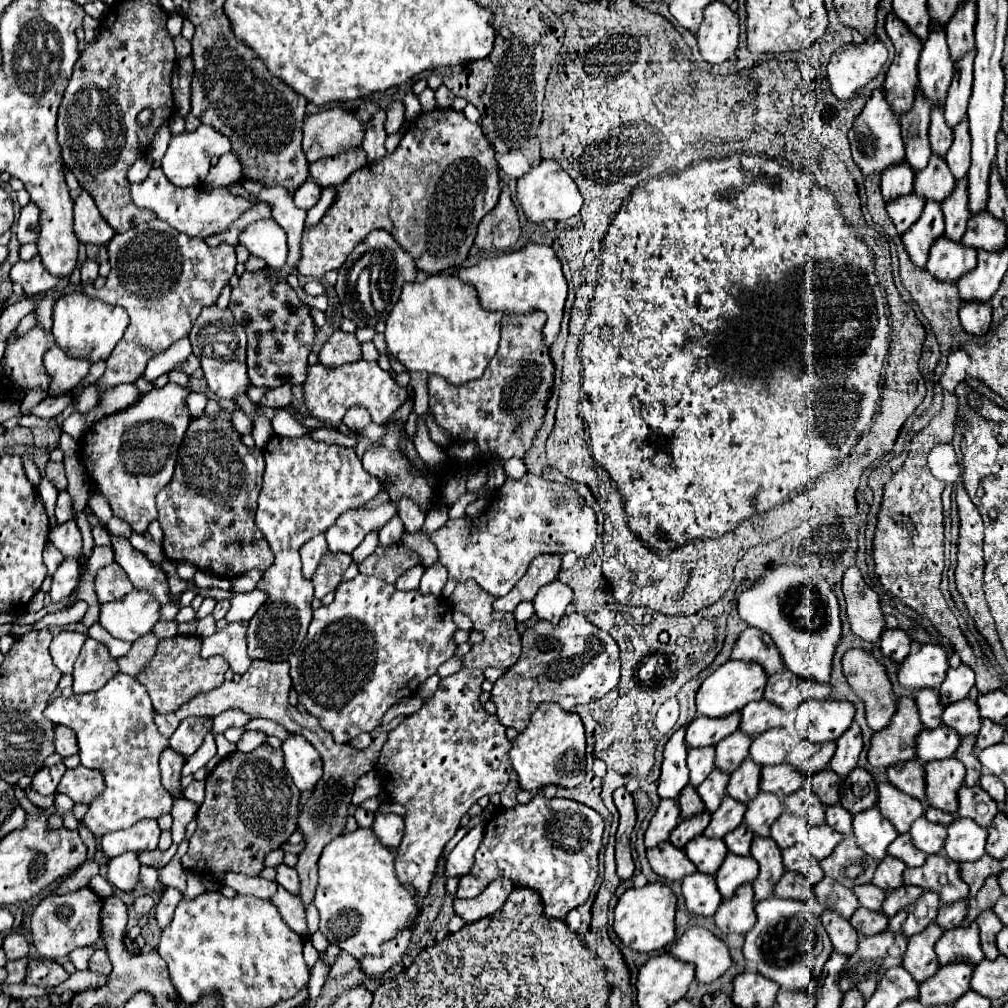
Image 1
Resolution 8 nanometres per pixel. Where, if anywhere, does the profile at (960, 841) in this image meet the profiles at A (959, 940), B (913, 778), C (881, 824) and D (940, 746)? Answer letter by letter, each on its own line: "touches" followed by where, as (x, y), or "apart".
A: apart
B: apart
C: apart
D: apart

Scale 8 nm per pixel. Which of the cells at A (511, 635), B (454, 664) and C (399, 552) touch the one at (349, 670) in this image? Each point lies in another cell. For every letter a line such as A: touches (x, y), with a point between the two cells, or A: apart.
A: touches (450, 604)
B: touches (443, 663)
C: touches (376, 577)

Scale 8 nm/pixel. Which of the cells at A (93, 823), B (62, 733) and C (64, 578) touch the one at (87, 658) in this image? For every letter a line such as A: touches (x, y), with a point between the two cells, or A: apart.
A: touches (97, 689)
B: apart
C: apart

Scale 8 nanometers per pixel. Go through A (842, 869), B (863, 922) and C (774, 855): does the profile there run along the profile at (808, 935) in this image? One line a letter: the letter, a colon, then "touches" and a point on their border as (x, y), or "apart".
A: apart
B: apart
C: touches (764, 898)

